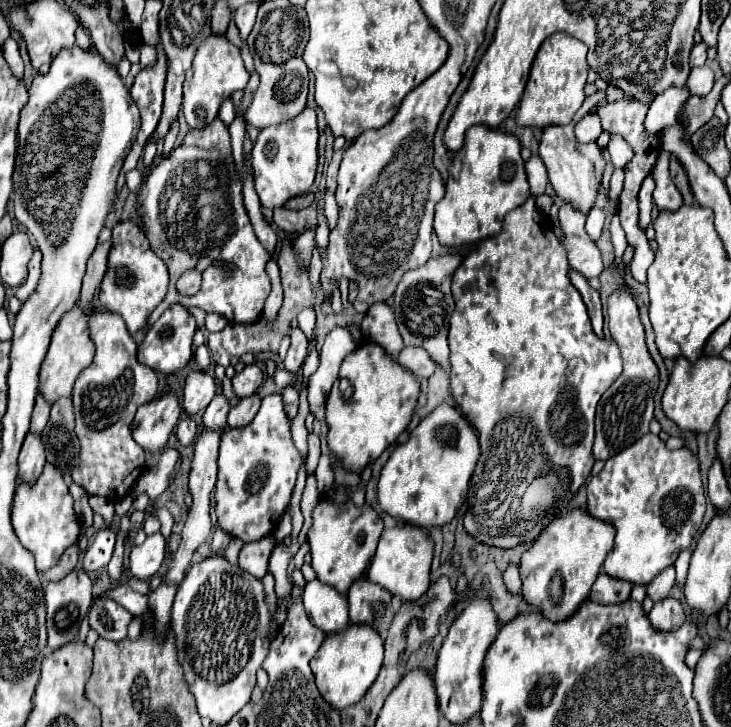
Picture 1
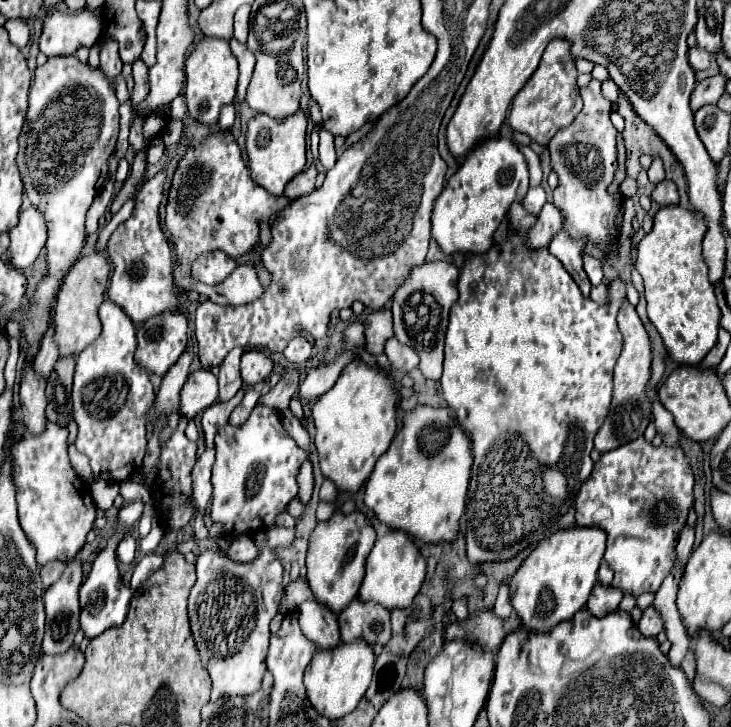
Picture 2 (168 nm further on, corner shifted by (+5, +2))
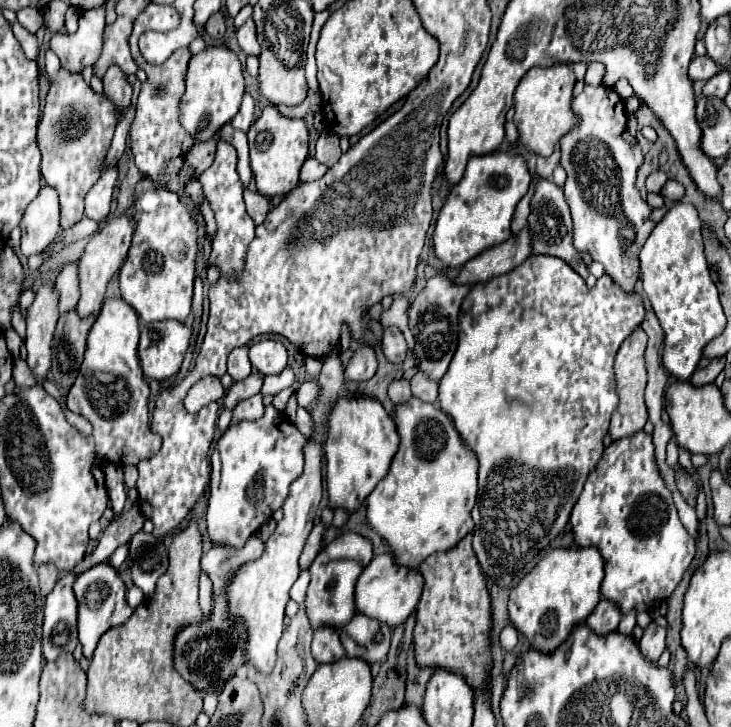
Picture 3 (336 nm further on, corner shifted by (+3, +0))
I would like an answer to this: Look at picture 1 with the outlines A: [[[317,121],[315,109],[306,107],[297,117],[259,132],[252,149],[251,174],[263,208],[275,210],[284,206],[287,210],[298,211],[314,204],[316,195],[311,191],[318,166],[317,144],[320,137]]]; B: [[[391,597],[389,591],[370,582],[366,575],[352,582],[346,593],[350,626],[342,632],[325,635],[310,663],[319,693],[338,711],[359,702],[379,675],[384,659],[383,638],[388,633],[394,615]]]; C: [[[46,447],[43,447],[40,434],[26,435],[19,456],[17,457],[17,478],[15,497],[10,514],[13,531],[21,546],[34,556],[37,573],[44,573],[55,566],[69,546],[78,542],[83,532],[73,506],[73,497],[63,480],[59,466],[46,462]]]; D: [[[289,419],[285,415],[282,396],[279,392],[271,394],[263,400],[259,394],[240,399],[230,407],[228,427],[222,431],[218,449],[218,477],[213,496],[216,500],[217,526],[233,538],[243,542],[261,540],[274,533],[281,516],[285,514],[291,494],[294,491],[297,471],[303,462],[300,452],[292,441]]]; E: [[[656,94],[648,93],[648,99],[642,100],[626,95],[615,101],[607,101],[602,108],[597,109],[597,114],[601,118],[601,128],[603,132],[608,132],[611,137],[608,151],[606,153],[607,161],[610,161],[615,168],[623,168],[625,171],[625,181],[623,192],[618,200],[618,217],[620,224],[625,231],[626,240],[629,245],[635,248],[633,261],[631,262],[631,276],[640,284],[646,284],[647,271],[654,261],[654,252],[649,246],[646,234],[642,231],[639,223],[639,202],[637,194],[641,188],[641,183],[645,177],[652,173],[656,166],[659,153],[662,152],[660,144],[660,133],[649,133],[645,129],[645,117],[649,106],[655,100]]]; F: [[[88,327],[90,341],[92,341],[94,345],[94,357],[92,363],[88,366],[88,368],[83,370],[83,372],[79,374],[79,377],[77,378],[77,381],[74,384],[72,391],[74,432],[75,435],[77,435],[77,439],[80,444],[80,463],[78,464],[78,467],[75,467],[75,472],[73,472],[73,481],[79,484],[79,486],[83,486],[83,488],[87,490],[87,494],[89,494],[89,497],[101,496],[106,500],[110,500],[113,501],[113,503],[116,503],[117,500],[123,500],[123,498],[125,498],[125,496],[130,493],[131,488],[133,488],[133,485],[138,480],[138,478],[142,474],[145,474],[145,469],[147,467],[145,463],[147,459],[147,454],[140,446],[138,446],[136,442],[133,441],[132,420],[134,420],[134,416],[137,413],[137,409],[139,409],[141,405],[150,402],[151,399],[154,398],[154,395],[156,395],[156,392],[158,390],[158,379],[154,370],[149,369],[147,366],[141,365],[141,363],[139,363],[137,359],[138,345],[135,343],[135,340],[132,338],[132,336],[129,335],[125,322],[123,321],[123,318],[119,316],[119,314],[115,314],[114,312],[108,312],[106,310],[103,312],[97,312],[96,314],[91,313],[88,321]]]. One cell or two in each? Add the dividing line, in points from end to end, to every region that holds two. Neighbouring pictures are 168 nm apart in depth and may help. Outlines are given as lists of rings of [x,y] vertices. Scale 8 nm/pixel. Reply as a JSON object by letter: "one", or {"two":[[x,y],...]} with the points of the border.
{"A":{"two":[[310,192],[291,197],[284,204],[285,206]]},"B":{"two":[[351,624],[370,625],[383,637]]},"C":{"two":[[47,462],[37,479],[16,487]]},"D":{"two":[[262,400],[250,422],[240,427],[227,427]]},"E":{"two":[[611,137],[617,134],[631,149],[631,156],[623,168]]},"F":"one"}

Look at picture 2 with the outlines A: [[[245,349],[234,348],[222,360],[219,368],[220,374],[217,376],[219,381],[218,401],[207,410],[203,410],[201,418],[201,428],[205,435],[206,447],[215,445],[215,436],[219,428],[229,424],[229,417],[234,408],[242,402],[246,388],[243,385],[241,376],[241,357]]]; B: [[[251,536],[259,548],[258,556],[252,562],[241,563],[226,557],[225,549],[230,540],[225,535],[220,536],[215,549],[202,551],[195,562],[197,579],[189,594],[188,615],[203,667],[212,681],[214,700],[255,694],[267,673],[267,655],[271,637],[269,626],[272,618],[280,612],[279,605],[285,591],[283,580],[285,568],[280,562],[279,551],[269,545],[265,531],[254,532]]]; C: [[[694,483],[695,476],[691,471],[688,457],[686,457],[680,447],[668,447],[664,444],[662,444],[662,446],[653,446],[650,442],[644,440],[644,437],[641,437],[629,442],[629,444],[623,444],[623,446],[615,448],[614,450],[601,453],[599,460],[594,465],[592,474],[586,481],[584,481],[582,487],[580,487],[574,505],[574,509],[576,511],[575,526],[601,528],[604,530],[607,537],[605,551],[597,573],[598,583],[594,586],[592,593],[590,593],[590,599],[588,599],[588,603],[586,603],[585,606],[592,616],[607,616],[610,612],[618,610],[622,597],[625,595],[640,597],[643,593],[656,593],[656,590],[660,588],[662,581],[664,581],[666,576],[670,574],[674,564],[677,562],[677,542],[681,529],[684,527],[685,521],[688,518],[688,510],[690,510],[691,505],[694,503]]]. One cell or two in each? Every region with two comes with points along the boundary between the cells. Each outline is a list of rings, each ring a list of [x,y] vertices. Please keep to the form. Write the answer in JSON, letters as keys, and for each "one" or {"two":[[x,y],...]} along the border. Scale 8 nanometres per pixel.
{"A":{"two":[[244,388],[241,388],[228,399],[218,401]]},"B":"one","C":{"two":[[598,583],[615,587],[625,594]]}}

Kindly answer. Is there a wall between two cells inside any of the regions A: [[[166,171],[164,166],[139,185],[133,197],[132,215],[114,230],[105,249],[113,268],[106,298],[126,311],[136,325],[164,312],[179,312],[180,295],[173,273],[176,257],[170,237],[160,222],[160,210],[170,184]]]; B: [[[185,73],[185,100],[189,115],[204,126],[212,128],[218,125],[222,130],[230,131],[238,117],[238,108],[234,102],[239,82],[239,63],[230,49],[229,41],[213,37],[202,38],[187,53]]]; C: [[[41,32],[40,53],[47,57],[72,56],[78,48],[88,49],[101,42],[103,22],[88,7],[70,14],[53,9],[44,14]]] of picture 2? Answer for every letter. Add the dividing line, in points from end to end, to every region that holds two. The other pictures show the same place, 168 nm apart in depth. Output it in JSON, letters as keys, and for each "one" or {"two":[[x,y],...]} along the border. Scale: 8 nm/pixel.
{"A":"one","B":{"two":[[233,103],[228,103],[220,109],[217,124]]},"C":"one"}

